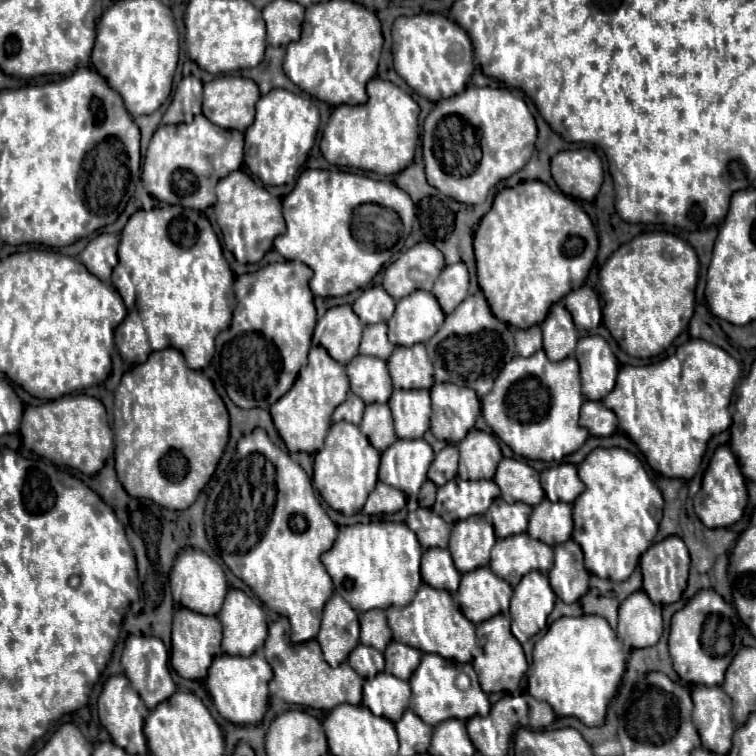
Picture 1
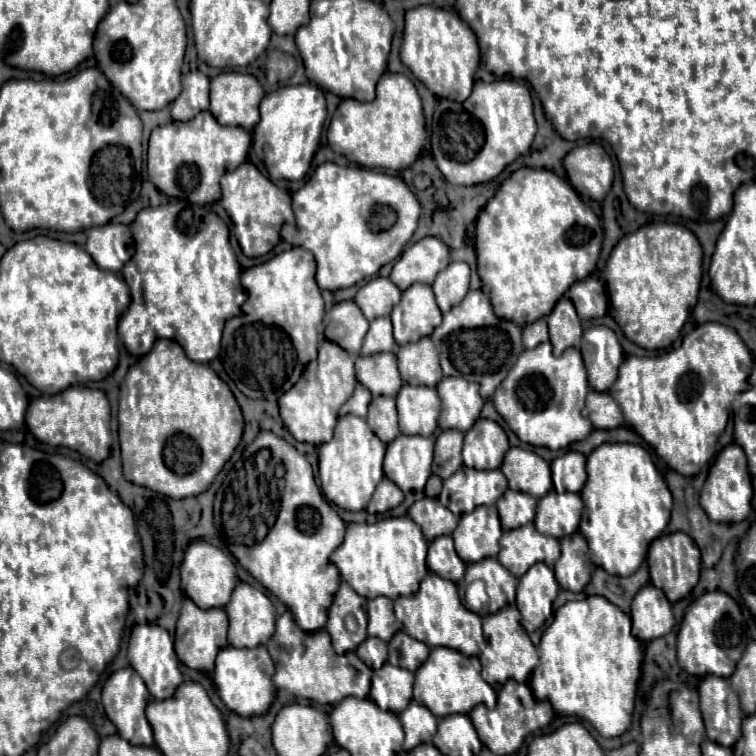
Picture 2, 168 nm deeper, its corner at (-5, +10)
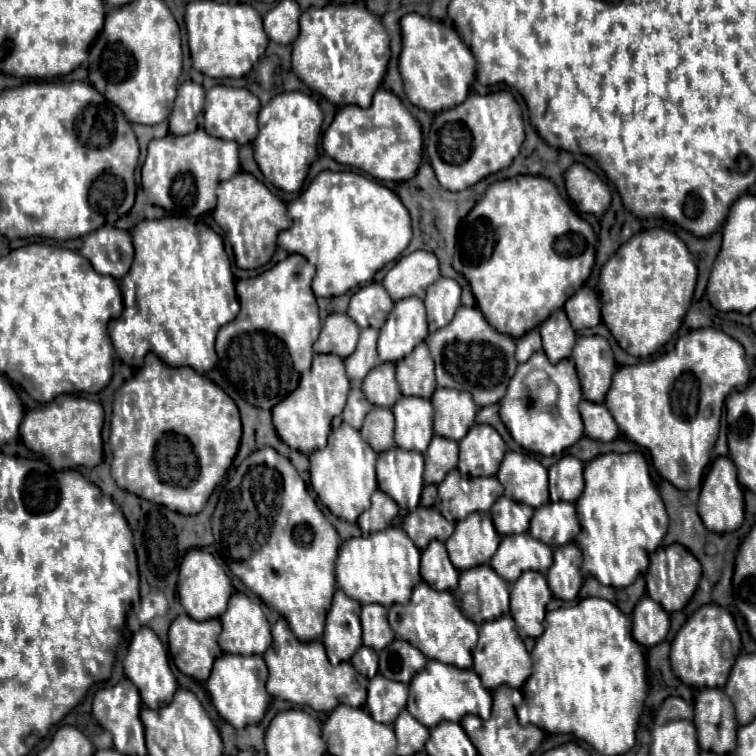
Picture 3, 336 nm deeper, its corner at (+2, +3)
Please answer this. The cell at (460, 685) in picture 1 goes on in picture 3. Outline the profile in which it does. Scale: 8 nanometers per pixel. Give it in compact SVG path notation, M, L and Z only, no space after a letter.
M428 661L428 665L416 673L409 683L409 697L406 710L424 725L434 727L440 721L460 721L464 715L472 713L480 719L490 717L492 697L480 683L480 677L472 669L458 669L454 665L446 665L440 661Z

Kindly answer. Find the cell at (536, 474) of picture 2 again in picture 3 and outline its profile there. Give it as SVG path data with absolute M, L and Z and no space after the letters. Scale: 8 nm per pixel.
M508 451L496 477L504 485L504 495L514 501L524 501L532 507L550 501L548 471L530 455Z

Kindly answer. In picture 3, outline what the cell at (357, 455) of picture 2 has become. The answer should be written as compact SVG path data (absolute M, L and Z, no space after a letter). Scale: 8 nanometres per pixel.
M340 425L328 437L324 451L314 451L310 455L310 483L318 499L332 511L332 515L354 523L362 511L370 505L370 495L378 489L376 485L376 453L360 437L358 429L350 425Z

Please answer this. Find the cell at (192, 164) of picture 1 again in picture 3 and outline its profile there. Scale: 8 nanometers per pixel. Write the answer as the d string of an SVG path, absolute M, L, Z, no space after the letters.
M198 127L182 137L166 135L150 141L142 165L142 189L152 205L198 217L216 207L216 181L231 179L240 169L238 143L216 139Z

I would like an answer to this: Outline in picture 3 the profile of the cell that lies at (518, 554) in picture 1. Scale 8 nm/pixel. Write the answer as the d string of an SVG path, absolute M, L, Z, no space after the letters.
M530 533L508 535L502 539L496 557L492 557L490 567L500 573L508 583L514 583L520 573L532 569L540 573L548 573L552 565L552 547L536 541Z

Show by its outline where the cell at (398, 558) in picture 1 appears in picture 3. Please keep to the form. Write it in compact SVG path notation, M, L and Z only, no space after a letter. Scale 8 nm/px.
M388 527L384 531L376 531L366 537L352 537L340 545L338 559L336 559L336 585L354 601L366 605L366 603L378 603L384 607L390 607L394 603L408 603L408 597L412 595L412 589L422 581L420 577L420 551L412 543L412 539L404 533L400 527Z

